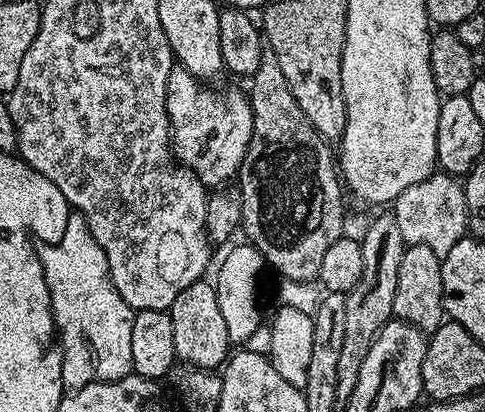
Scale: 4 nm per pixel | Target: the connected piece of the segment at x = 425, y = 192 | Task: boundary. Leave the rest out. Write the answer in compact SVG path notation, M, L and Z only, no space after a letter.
M431 172L425 180L415 182L405 188L395 198L393 213L397 220L397 228L401 228L401 236L408 246L424 246L433 248L433 252L446 256L450 250L456 249L459 242L469 230L467 216L467 192L464 183L458 177L442 172Z

